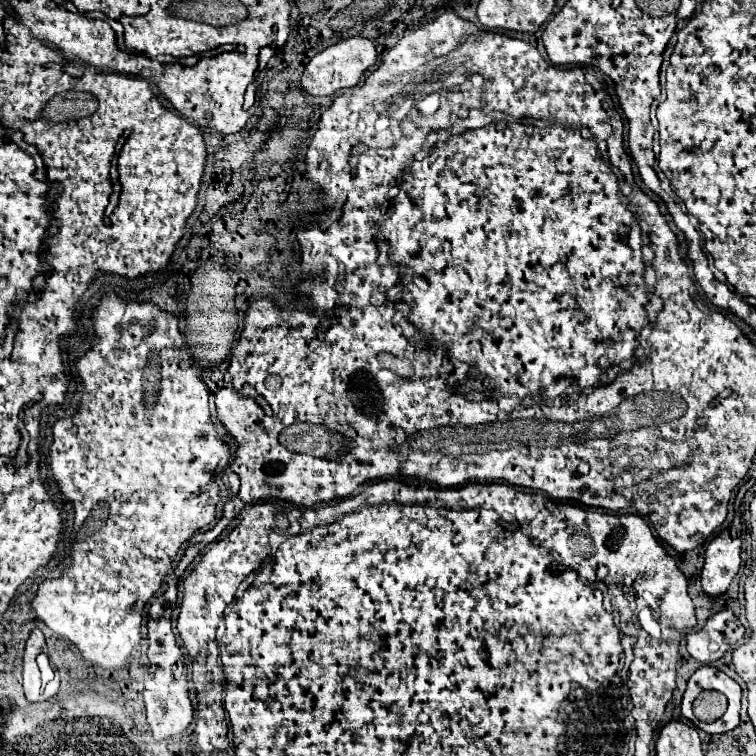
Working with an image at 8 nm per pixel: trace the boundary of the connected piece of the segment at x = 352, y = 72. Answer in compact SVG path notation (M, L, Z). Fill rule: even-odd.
M364 37L344 39L312 57L312 61L304 69L302 87L310 95L332 95L334 91L356 87L360 83L360 77L364 75L364 71L368 67L372 67L376 63L376 59L378 59L378 53L370 39L364 39Z

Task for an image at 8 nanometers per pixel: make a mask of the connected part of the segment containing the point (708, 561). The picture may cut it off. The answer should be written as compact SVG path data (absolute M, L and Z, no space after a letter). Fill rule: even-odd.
M732 521L722 529L706 547L704 569L702 569L702 589L708 597L718 597L726 593L730 581L741 567L741 544L738 535L738 521Z

